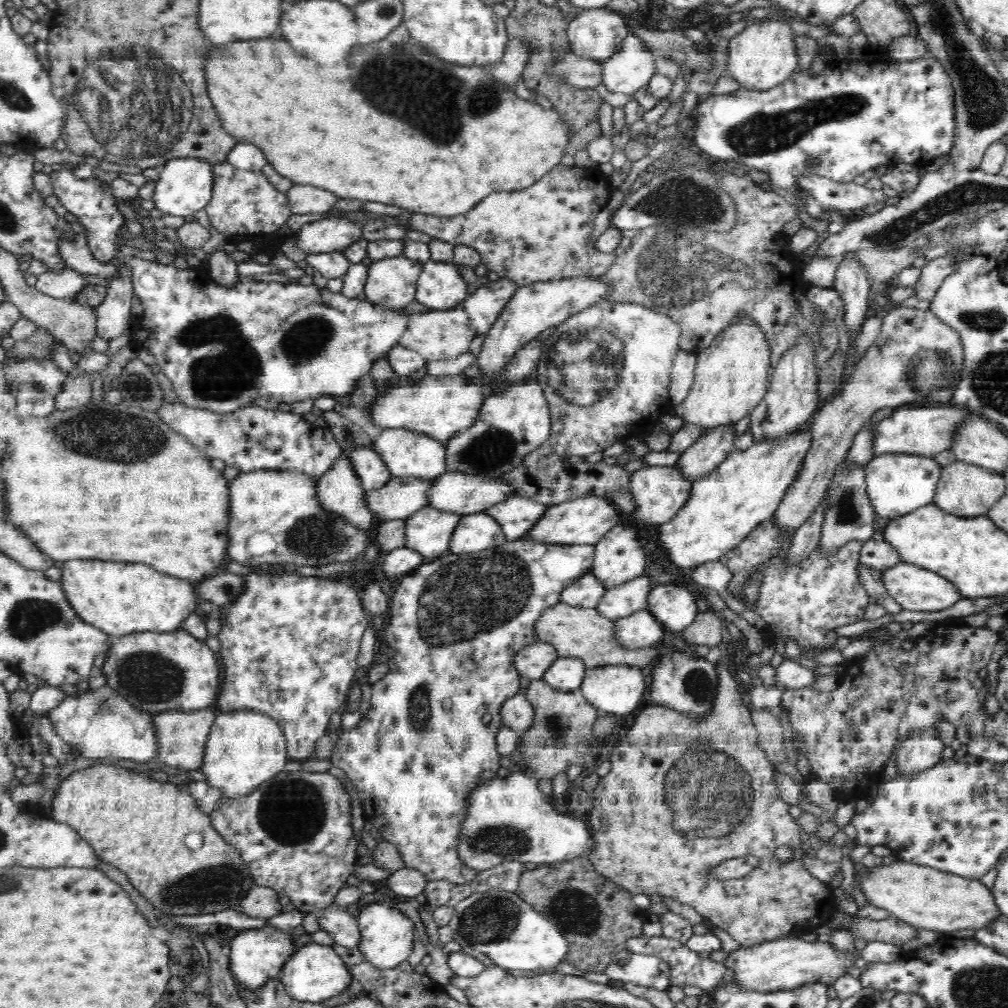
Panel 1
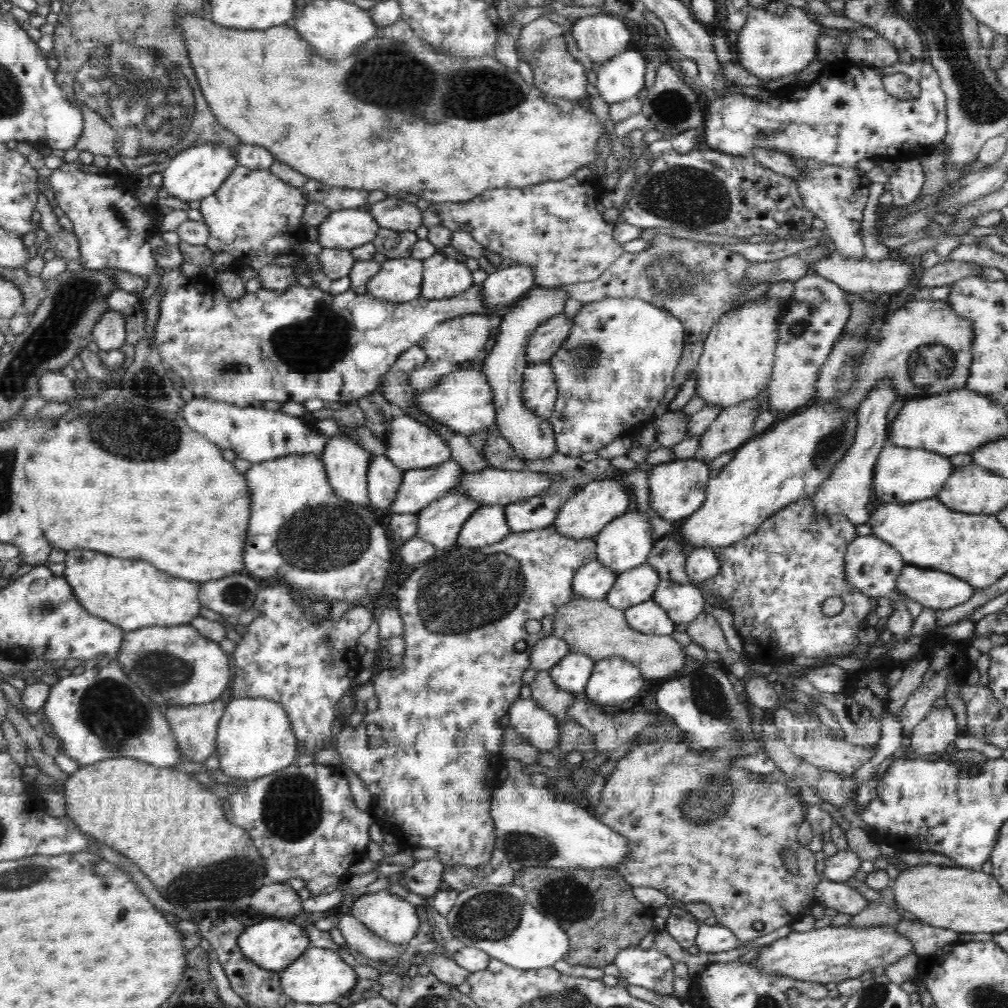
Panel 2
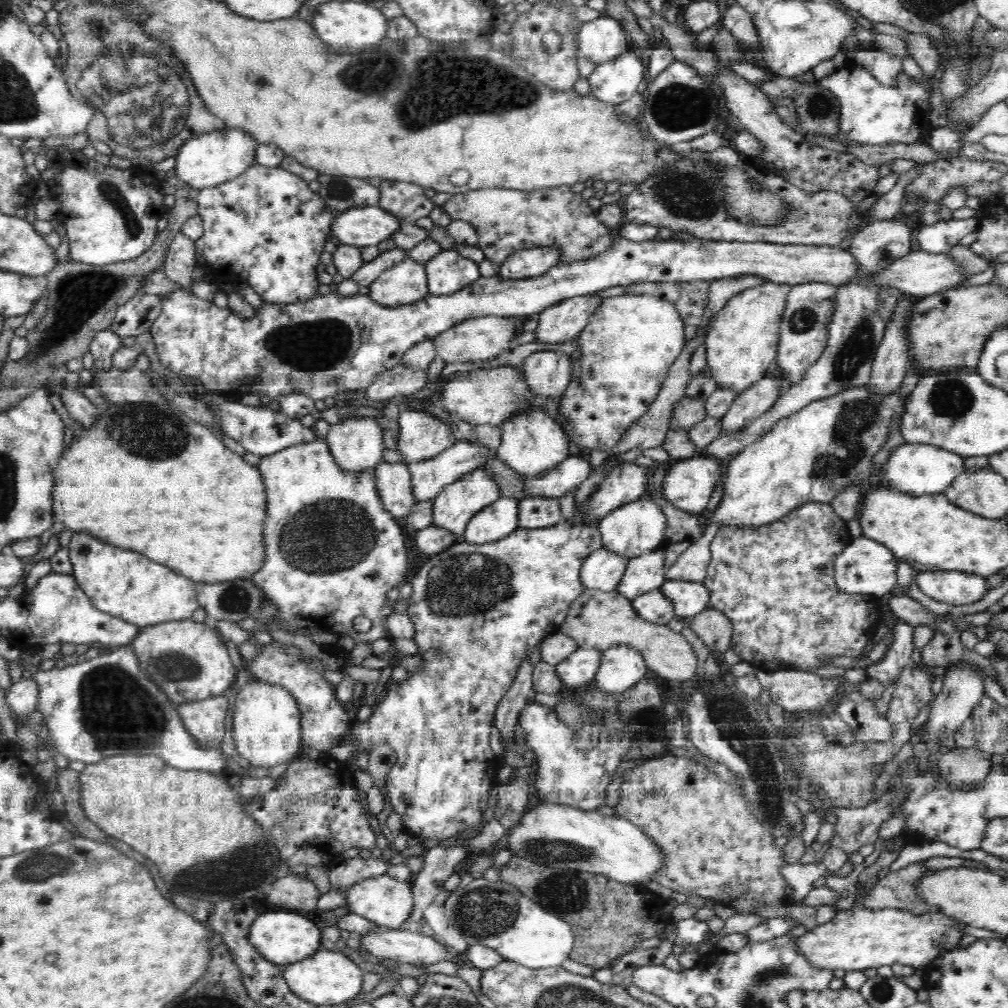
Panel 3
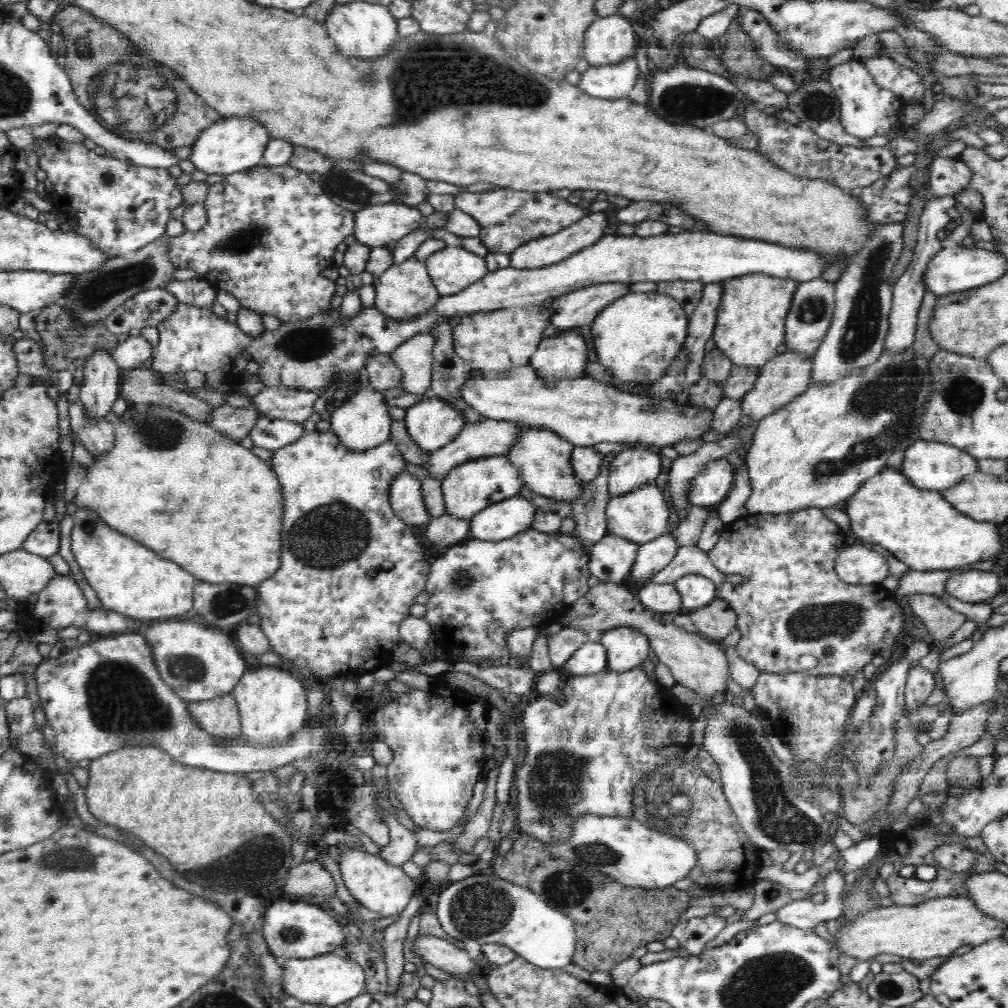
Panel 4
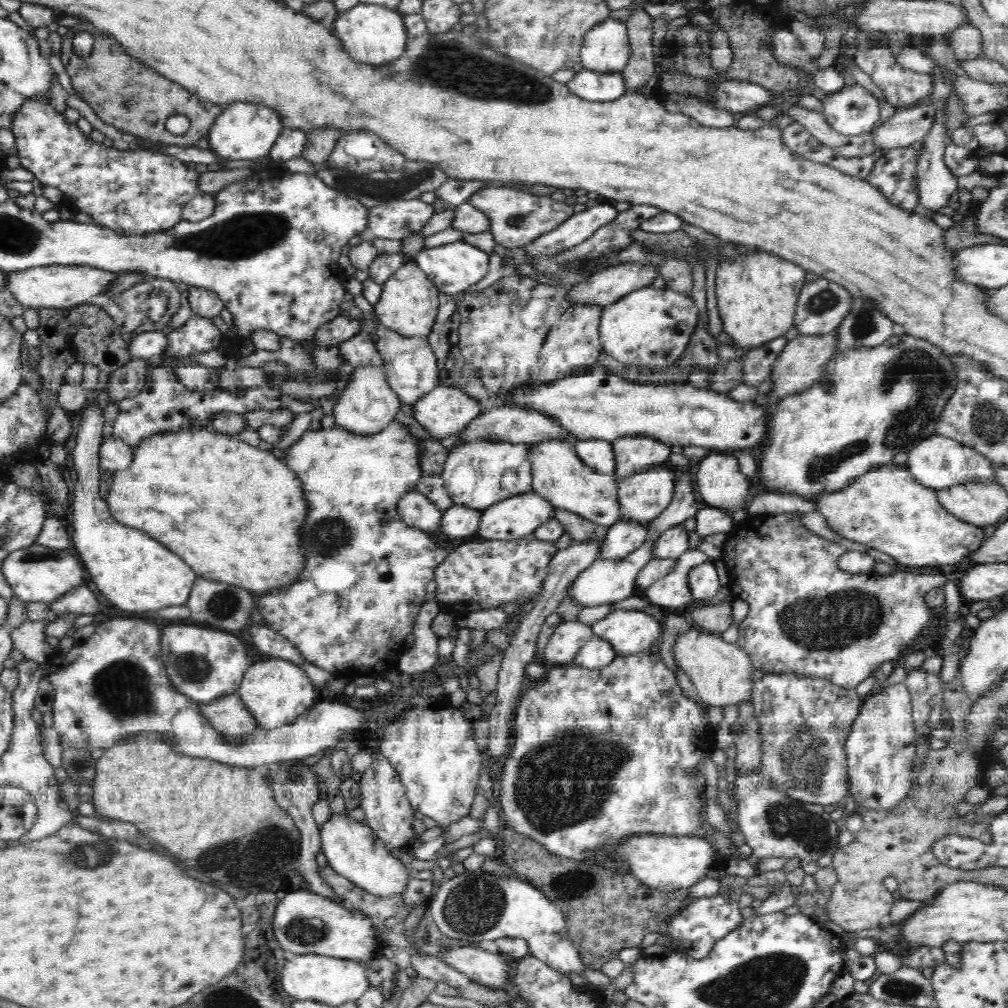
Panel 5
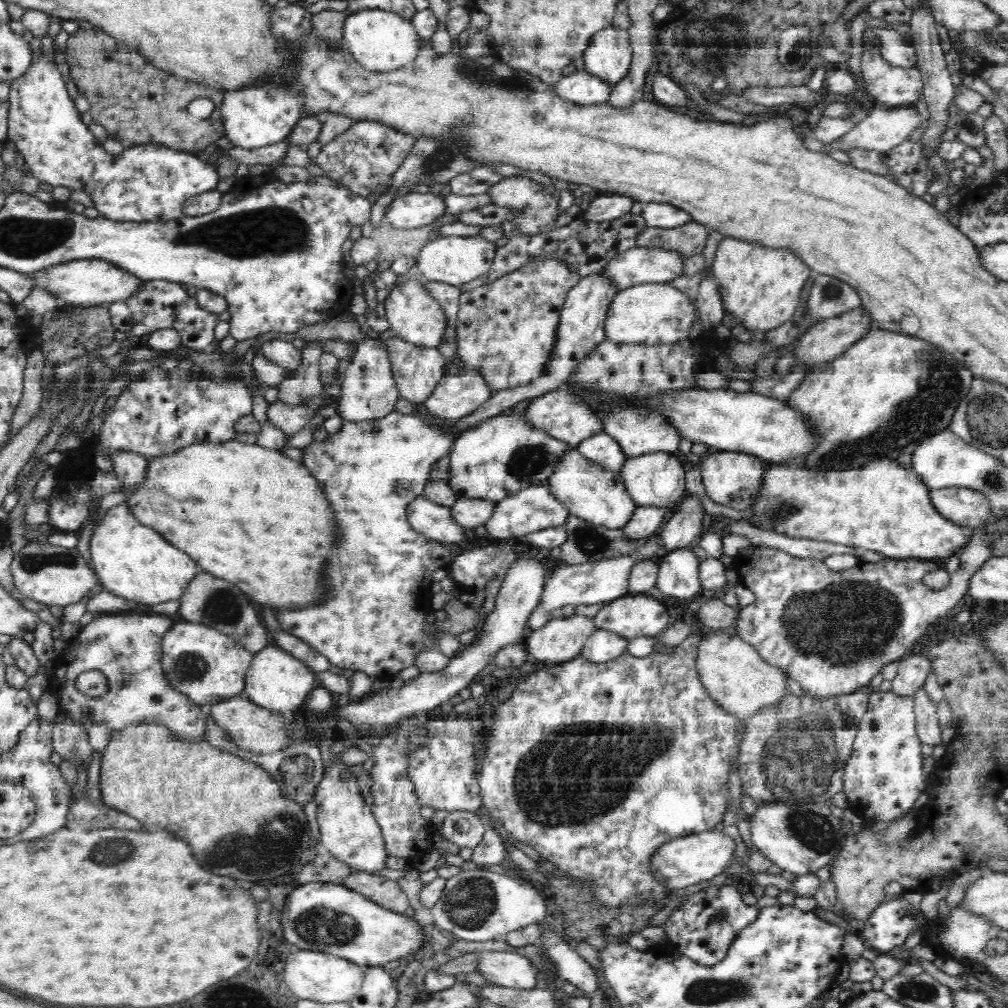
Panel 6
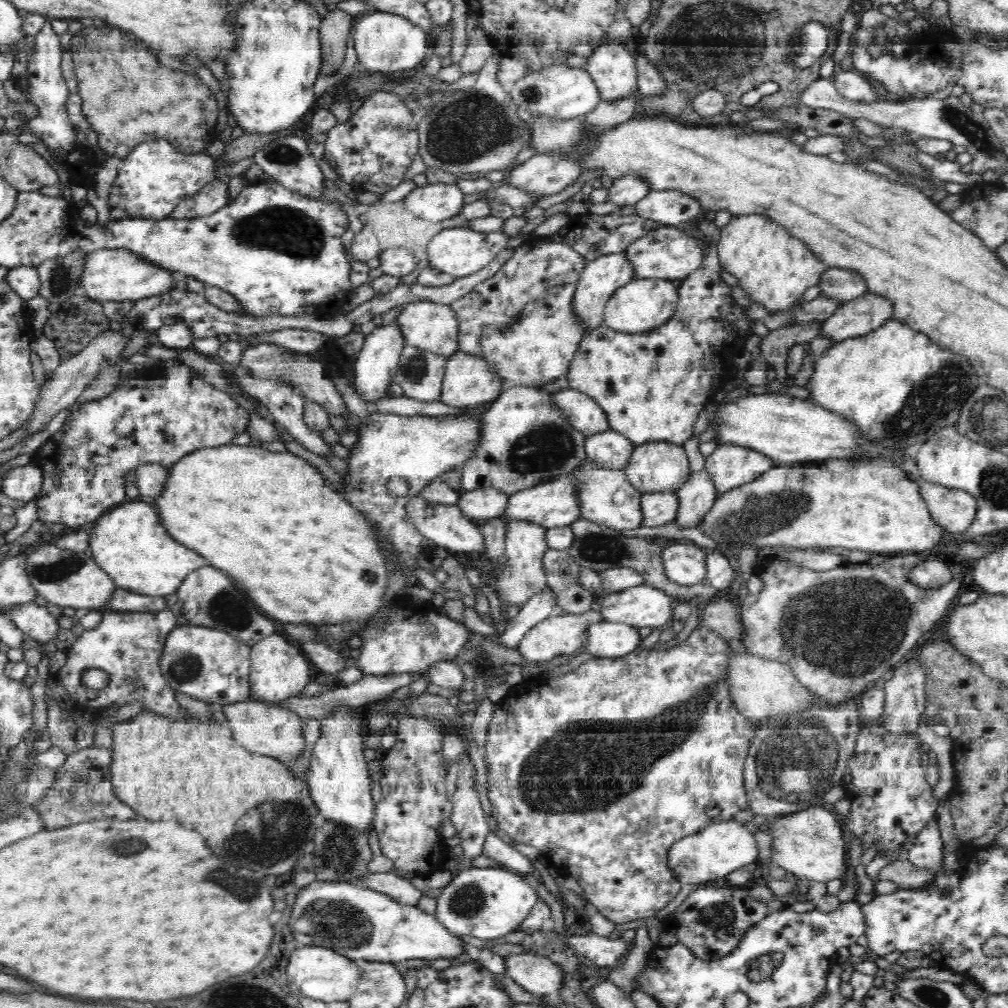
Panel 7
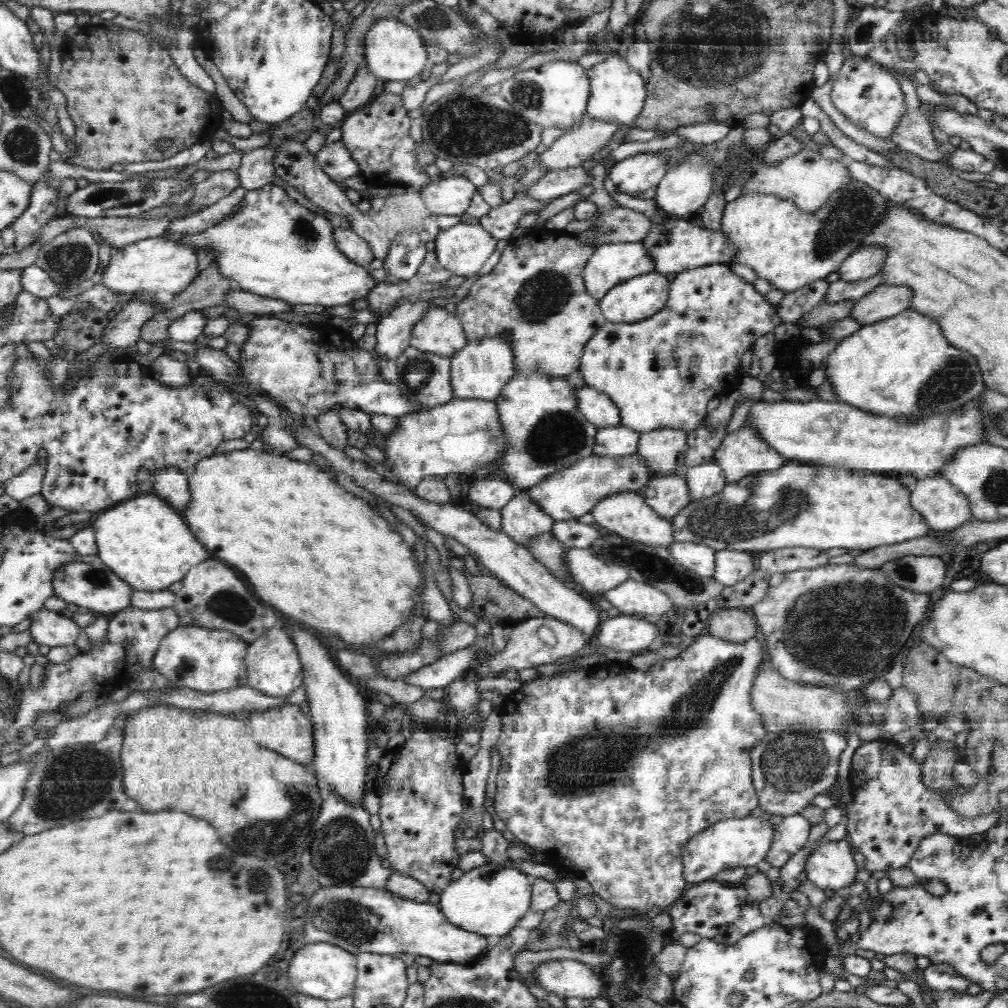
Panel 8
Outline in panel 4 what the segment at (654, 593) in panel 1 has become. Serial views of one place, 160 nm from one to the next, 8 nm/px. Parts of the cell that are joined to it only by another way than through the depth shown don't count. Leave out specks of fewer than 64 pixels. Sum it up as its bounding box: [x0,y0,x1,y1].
[673,574,716,613]

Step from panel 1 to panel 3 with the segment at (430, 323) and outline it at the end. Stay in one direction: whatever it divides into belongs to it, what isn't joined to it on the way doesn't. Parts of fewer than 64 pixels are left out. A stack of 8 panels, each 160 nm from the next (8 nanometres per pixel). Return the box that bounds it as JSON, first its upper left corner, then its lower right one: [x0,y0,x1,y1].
[432,316,518,362]

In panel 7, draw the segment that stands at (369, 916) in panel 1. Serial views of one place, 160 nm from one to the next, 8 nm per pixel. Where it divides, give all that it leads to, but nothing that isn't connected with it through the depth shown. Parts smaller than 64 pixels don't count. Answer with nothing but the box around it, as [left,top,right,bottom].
[309,706,375,834]

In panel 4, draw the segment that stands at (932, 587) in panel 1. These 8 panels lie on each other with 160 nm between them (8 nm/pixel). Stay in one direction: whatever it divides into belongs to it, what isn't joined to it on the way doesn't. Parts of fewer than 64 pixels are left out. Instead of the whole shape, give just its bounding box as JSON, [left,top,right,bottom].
[945,569,999,602]

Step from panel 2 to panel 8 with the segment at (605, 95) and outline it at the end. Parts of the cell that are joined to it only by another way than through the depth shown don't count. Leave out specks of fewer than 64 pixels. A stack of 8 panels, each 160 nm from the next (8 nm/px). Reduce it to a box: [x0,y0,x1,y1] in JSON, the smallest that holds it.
[499,60,590,128]

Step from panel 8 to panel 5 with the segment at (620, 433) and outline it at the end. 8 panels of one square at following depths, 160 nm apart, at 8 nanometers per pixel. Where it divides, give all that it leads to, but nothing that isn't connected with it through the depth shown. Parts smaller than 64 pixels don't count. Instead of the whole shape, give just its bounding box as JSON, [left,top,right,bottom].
[573,438,615,474]

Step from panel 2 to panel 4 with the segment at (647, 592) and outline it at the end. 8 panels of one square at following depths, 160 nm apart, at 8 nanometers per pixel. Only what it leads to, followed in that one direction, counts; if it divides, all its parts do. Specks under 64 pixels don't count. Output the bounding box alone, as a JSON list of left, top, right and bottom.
[628,532,678,584]

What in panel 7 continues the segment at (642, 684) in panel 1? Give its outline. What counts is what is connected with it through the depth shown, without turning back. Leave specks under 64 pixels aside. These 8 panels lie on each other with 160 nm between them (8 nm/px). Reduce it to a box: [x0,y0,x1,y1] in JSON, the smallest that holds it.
[599,582,675,628]

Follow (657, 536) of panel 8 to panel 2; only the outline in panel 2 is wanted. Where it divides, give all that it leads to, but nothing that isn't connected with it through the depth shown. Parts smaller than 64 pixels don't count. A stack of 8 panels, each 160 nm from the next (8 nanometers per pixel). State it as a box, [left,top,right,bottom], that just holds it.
[478,287,569,462]

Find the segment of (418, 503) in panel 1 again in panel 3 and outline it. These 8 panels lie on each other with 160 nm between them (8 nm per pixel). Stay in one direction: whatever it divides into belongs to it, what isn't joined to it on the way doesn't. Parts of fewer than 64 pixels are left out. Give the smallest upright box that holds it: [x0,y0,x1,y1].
[408,439,492,502]

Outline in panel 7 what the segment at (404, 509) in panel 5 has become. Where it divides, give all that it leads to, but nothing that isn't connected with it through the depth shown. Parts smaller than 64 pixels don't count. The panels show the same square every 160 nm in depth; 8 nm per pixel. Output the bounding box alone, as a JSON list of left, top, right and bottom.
[406,496,487,556]

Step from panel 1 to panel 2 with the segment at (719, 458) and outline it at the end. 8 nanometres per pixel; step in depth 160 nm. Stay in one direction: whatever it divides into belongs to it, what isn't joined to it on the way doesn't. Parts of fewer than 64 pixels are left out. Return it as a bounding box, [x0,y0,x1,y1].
[694,398,758,464]

